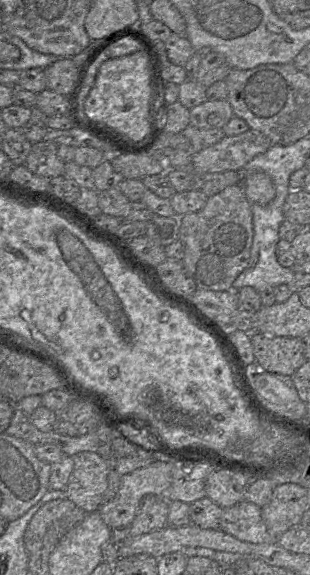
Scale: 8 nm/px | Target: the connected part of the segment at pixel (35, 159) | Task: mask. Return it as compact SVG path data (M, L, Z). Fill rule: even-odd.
M47 140L32 144L25 160L25 167L32 173L46 178L63 175L64 162L57 155L58 145Z

